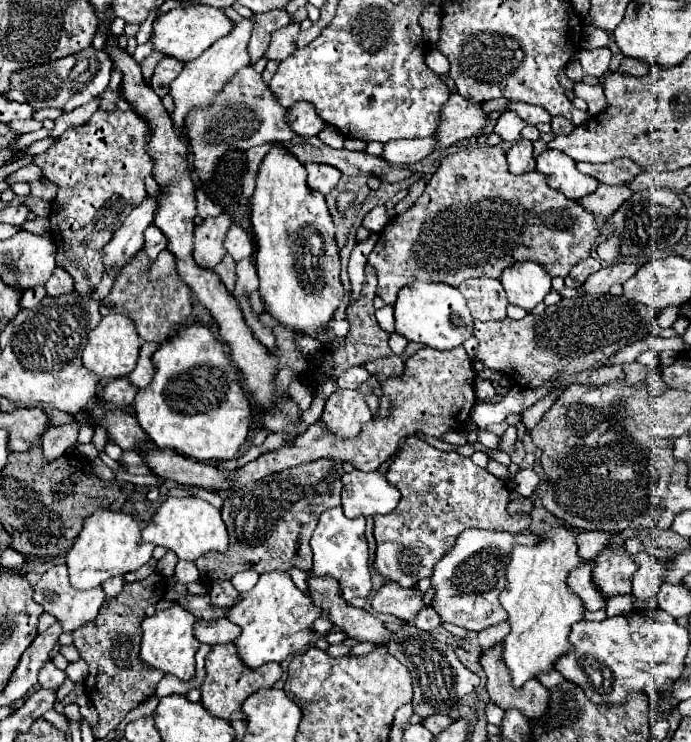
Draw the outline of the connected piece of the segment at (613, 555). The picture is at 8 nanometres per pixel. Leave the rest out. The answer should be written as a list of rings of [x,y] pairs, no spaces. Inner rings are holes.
[[[614,538],[594,564],[594,580],[598,580],[608,598],[632,592],[632,576],[638,570],[638,564],[634,556],[626,552],[624,542]]]

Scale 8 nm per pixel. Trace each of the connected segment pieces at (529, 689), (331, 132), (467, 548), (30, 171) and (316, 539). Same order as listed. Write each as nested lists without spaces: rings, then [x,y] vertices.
[[[496,644],[480,658],[480,664],[488,676],[486,690],[490,694],[490,700],[502,710],[520,710],[530,720],[544,716],[548,712],[550,690],[544,688],[538,680],[530,680],[530,684],[526,684],[526,688],[520,688],[520,690],[512,688],[510,674],[502,664],[500,652],[502,648],[500,644]]]
[[[326,124],[326,128],[318,134],[318,138],[334,149],[341,149],[345,140],[345,136],[342,136],[342,134],[340,134],[334,126],[330,126],[330,124]]]
[[[468,530],[462,532],[458,544],[434,566],[430,576],[434,592],[434,610],[442,622],[462,626],[466,630],[484,630],[492,624],[506,620],[506,612],[498,602],[502,584],[506,582],[506,560],[510,560],[510,548],[516,544],[536,544],[538,536],[530,530],[520,534],[510,532],[488,532],[488,530]]]
[[[30,164],[30,166],[20,168],[20,170],[14,172],[12,176],[8,176],[8,182],[10,182],[10,184],[14,184],[14,182],[30,182],[30,180],[42,178],[42,176],[44,176],[42,168],[38,168],[36,164]]]
[[[338,506],[338,508],[330,508],[322,512],[318,526],[310,540],[310,546],[314,552],[312,572],[316,576],[336,578],[340,582],[340,592],[346,600],[356,598],[356,596],[368,598],[372,594],[370,568],[368,568],[368,542],[366,542],[364,530],[366,530],[364,516],[346,518],[342,512],[342,506]]]

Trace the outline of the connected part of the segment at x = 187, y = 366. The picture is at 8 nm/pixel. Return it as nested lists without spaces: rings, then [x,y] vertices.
[[[188,326],[178,336],[162,344],[154,356],[154,378],[148,388],[140,390],[134,400],[136,418],[154,440],[158,448],[170,448],[176,450],[188,458],[194,458],[198,462],[208,460],[232,460],[236,458],[242,442],[248,436],[250,426],[250,402],[244,396],[240,376],[236,366],[230,362],[228,354],[224,352],[224,344],[216,340],[216,336],[206,326]]]

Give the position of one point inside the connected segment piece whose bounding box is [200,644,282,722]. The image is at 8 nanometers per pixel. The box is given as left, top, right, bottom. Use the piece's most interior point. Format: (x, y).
(228, 683)

